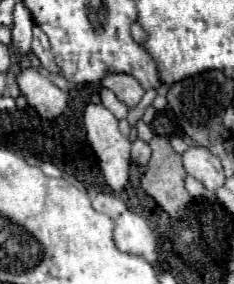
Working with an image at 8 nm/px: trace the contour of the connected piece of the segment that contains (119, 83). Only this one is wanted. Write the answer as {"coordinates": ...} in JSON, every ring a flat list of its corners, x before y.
{"coordinates":[[108,73,108,77,104,77,104,81,100,81,102,87,108,87,116,93,116,97,120,101,124,101,128,107,136,107,144,95,142,85,126,73]]}

